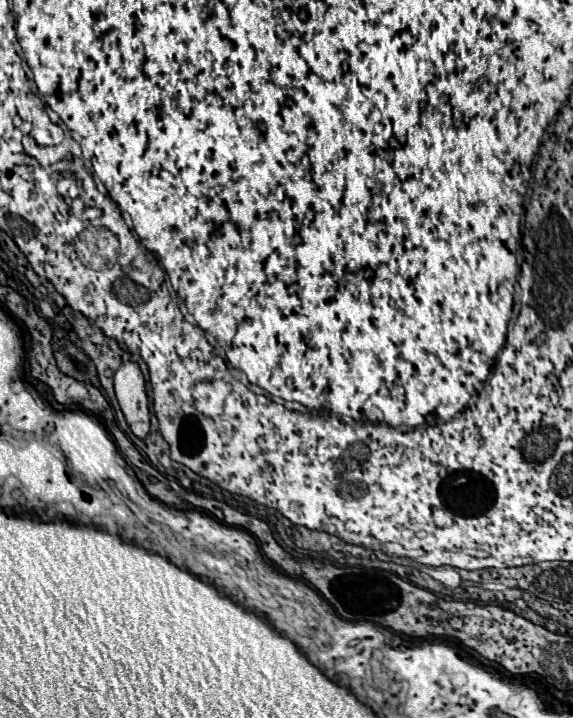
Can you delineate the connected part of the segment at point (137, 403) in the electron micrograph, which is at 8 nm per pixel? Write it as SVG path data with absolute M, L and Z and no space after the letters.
M128 359L120 365L120 369L114 375L114 389L120 409L124 411L124 417L132 433L144 439L150 429L150 411L148 411L144 375L136 361Z

